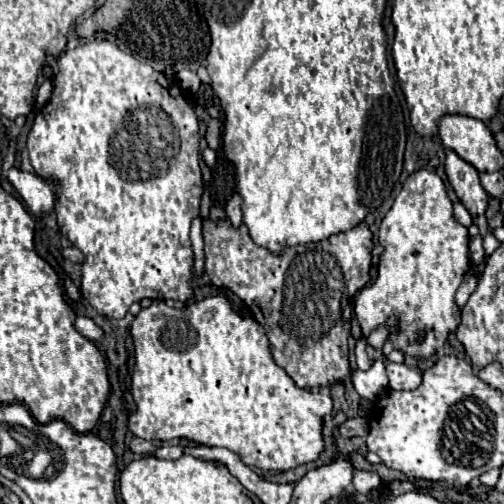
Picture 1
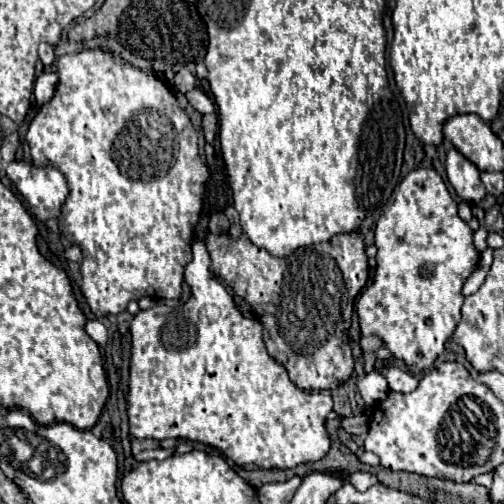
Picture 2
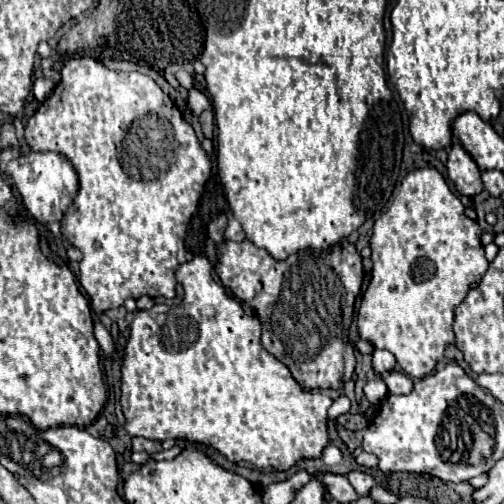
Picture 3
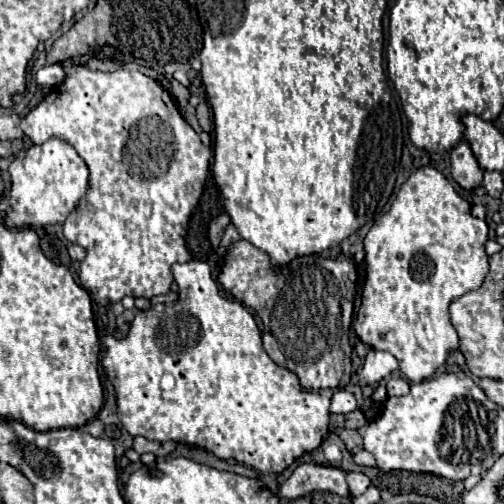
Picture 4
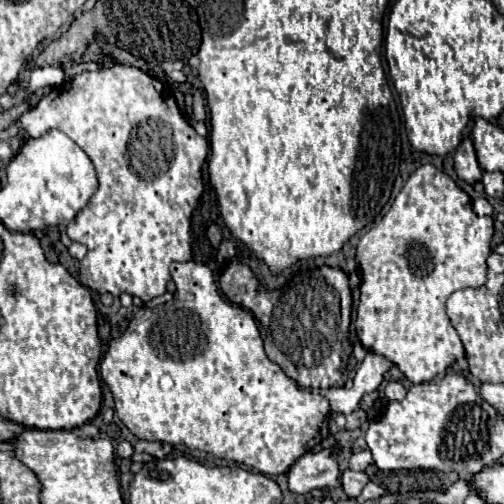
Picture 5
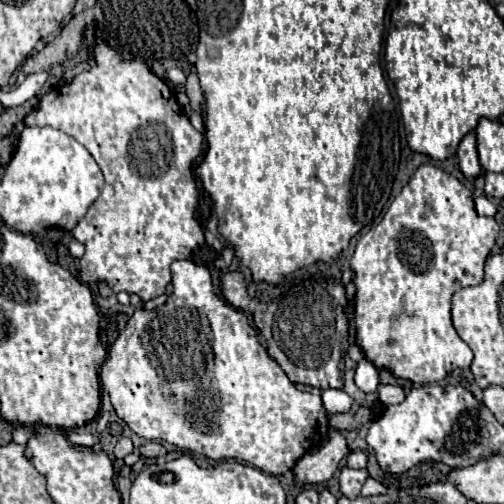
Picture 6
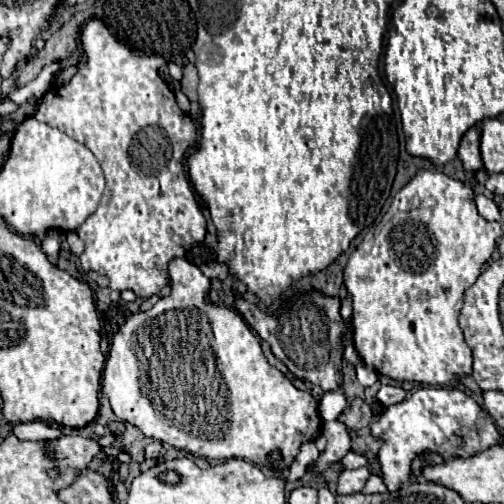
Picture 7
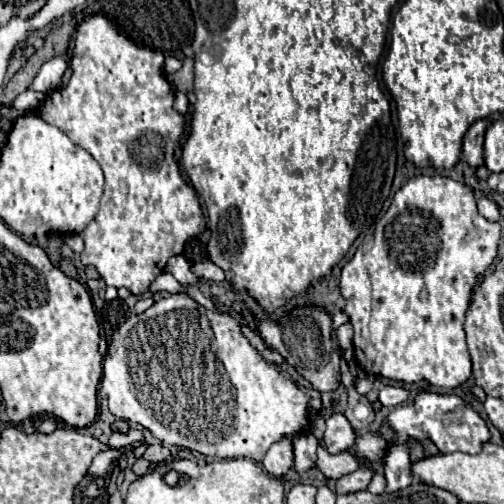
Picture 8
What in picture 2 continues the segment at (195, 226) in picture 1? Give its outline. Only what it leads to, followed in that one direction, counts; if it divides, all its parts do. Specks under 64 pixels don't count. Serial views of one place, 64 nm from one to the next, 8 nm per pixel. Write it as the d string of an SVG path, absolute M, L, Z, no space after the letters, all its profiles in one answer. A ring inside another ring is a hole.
M200 238L192 242L192 254L194 260L184 272L192 288L190 300L176 310L156 302L152 308L140 310L130 322L132 360L126 398L130 434L134 438L186 438L202 442L226 452L236 466L256 464L262 470L286 470L324 458L330 448L324 420L332 410L332 398L322 392L298 388L288 378L286 368L268 356L262 340L262 324L256 318L244 318L226 288L210 276L210 256Z

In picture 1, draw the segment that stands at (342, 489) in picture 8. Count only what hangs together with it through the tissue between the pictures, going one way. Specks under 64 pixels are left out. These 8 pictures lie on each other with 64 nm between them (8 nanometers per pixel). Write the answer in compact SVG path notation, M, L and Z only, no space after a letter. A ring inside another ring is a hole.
M358 470L358 472L354 474L354 480L352 480L352 484L354 484L356 492L360 492L360 494L370 494L372 490L380 488L382 480L380 480L380 476L378 476L376 472L366 472L366 470Z

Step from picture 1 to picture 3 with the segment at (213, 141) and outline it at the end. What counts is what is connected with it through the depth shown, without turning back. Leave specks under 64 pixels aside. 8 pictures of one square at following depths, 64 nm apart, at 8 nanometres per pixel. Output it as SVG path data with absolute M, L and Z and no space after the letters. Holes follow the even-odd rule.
M204 110L204 112L198 116L198 120L200 120L200 124L202 124L204 136L212 140L212 136L214 136L214 112L212 112L212 110Z

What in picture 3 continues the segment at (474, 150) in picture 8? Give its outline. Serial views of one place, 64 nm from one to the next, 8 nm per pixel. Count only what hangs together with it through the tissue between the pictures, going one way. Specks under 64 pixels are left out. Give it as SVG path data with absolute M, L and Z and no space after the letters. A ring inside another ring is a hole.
M460 144L452 146L452 150L448 154L446 170L448 170L450 182L462 196L472 198L484 190L482 180L480 180L480 168L476 166L476 162L470 158L470 154Z

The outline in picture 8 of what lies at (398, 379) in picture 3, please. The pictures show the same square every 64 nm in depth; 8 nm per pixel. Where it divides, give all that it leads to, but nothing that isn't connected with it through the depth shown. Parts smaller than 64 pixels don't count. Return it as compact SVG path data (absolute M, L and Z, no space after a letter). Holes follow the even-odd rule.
M384 386L384 388L380 390L378 400L382 402L382 406L386 406L386 408L394 408L394 406L406 402L408 396L410 396L410 392L404 390L404 388L400 388L400 386Z

